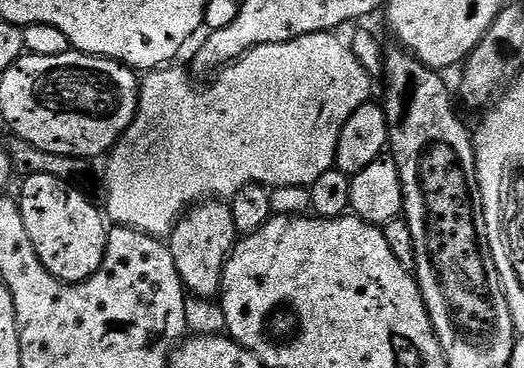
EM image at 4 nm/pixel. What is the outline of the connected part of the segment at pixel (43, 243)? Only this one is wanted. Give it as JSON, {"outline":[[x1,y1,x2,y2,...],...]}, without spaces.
{"outline":[[33,174,22,183,17,203,25,230,29,230,29,242,33,242,33,250,37,250,45,270,67,284,89,279,101,266,107,249,109,228,104,213,100,209,98,212,76,188,61,182,61,178,53,178,53,174]]}

